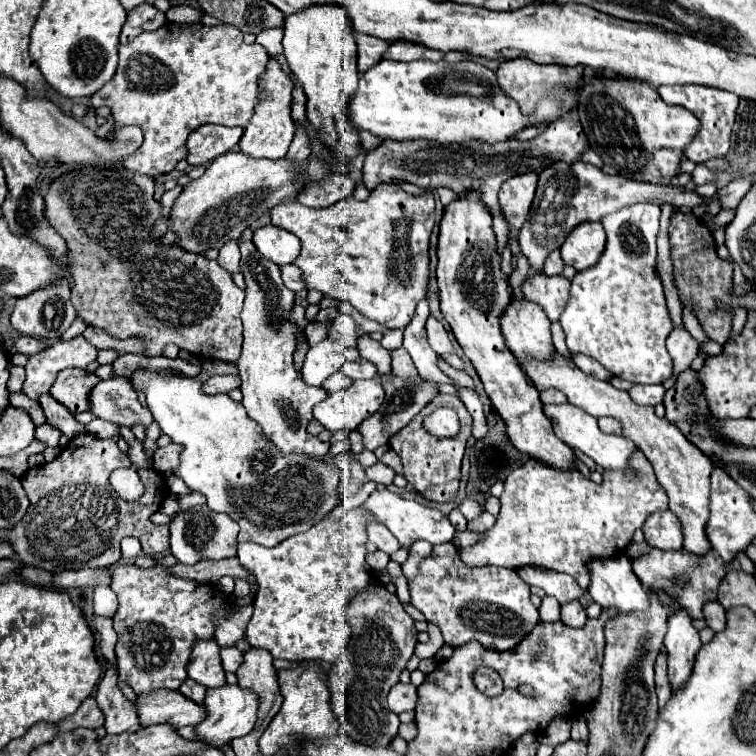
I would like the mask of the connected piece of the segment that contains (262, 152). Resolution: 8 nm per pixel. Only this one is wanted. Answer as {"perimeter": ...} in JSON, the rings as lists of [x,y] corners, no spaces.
{"perimeter":[[[270,59],[266,67],[266,75],[262,77],[262,101],[258,103],[254,117],[250,119],[248,127],[244,129],[244,135],[240,139],[242,153],[250,157],[266,157],[266,159],[282,159],[288,153],[288,147],[294,139],[296,125],[290,117],[290,101],[292,101],[292,79],[280,69],[280,65]]]}

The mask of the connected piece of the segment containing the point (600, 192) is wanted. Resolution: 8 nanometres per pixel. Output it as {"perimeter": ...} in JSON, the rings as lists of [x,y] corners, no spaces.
{"perimeter":[[[576,161],[572,165],[568,163],[554,163],[546,171],[540,173],[538,177],[538,191],[534,197],[534,203],[530,207],[530,213],[526,217],[526,223],[520,229],[518,243],[522,253],[526,255],[530,269],[536,273],[542,273],[544,261],[550,255],[550,251],[560,249],[570,231],[584,223],[584,221],[600,221],[604,215],[614,213],[630,203],[654,203],[654,205],[672,205],[674,209],[688,207],[694,209],[698,205],[708,205],[712,199],[718,199],[722,209],[736,209],[740,199],[746,195],[750,189],[752,177],[746,179],[736,179],[728,183],[726,187],[720,187],[714,197],[702,197],[696,191],[686,191],[684,187],[676,185],[654,185],[654,183],[638,183],[632,179],[626,179],[622,175],[606,175],[598,167]]]}

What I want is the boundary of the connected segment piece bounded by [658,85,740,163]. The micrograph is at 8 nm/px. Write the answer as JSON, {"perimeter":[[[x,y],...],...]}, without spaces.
{"perimeter":[[[662,85],[662,87],[658,87],[658,95],[670,105],[680,105],[680,107],[686,107],[688,111],[692,111],[702,125],[696,139],[684,151],[684,155],[690,161],[696,161],[696,163],[708,161],[712,157],[722,157],[728,153],[730,133],[732,133],[732,125],[734,125],[738,101],[740,101],[734,93],[726,93],[726,91],[710,89],[710,87],[694,87],[694,85],[674,85],[674,87]]]}

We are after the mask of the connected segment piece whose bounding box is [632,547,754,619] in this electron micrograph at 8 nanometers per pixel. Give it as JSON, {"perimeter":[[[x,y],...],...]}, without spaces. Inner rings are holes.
{"perimeter":[[[654,547],[648,553],[644,553],[644,555],[640,555],[640,557],[636,557],[632,561],[632,571],[634,571],[634,575],[640,579],[640,583],[646,589],[658,587],[658,589],[670,591],[678,599],[678,603],[682,603],[682,609],[692,619],[704,619],[702,605],[708,603],[708,601],[716,601],[718,583],[732,569],[740,569],[740,571],[746,571],[746,573],[754,573],[754,563],[748,559],[746,553],[738,553],[734,557],[734,561],[724,563],[722,559],[718,559],[718,553],[714,553],[714,551],[710,551],[706,557],[696,557],[696,555],[690,555],[688,551],[682,551],[682,549],[680,551],[662,551],[662,549],[654,549]],[[678,575],[686,575],[688,577],[688,581],[686,581],[684,587],[676,587],[674,585],[674,579]]]}

